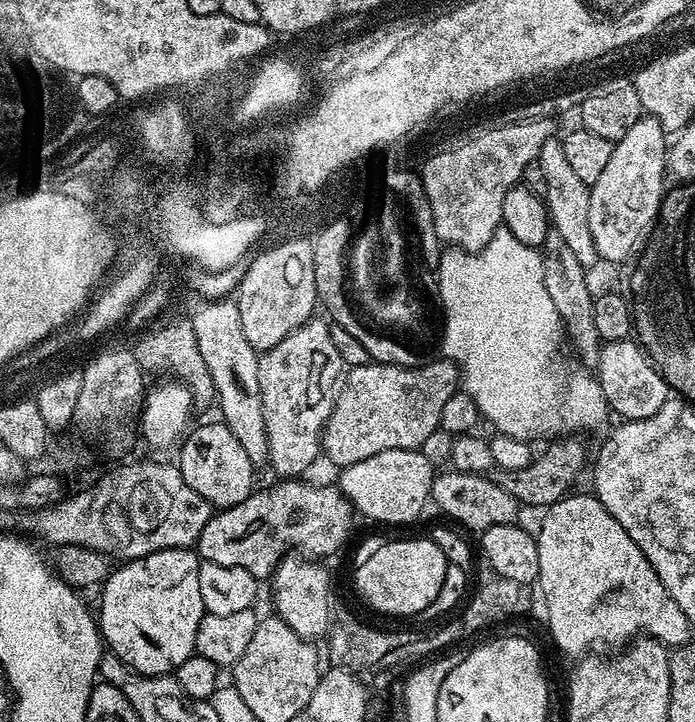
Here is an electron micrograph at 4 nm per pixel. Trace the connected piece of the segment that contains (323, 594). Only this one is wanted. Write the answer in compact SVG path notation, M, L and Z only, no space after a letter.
M289 554L280 561L271 577L275 613L304 639L318 640L327 635L330 626L330 576L317 561Z

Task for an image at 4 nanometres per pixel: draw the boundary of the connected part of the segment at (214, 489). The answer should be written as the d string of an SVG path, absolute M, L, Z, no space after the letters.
M222 422L200 424L194 428L183 437L179 445L178 467L182 478L186 478L186 486L191 486L196 493L202 494L202 498L206 498L213 509L223 510L238 506L254 491L254 466L250 462L250 454L242 450L238 438L234 438L234 434L230 434L230 430Z

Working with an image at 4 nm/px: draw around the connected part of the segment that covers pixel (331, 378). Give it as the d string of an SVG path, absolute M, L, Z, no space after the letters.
M313 318L286 334L286 338L282 338L282 342L278 342L278 346L274 346L269 352L259 353L258 390L262 394L262 404L258 407L258 416L266 422L267 463L272 464L277 477L303 477L303 472L316 459L321 459L324 427L334 410L338 385L346 371L344 356L331 331L333 329L327 319Z

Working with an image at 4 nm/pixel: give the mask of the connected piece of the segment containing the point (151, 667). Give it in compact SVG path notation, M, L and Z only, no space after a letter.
M171 548L121 563L111 571L102 584L104 593L100 596L100 612L98 608L100 635L107 651L141 676L175 673L195 653L198 622L202 622L206 614L202 606L202 593L198 590L201 563L199 555L192 548Z

